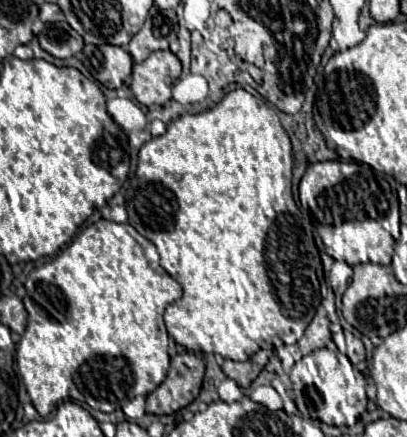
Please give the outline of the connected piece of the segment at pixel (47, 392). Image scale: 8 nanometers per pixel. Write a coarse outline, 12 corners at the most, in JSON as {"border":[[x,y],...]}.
{"border":[[98,220],[28,274],[16,364],[48,416],[168,372],[182,286]]}

